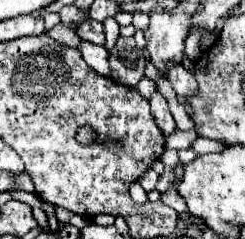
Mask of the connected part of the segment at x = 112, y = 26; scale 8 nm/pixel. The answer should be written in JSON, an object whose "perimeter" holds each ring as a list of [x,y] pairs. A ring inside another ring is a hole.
{"perimeter":[[[108,18],[104,22],[104,34],[106,34],[106,48],[112,50],[116,40],[118,40],[118,36],[120,36],[120,26],[118,26],[118,22],[114,18]]]}

